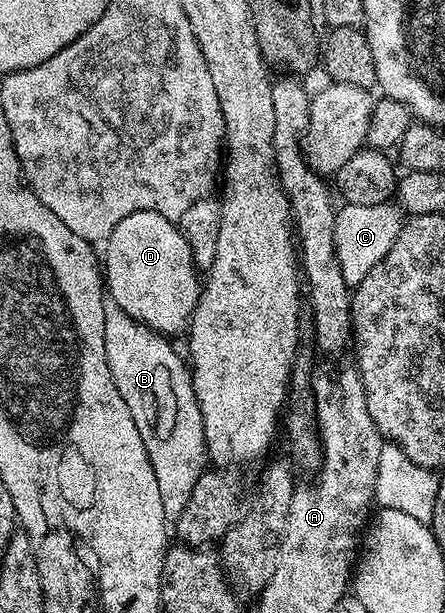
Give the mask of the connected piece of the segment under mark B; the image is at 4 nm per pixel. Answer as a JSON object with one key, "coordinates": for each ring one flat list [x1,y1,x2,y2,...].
{"coordinates":[[114,300,106,302,107,366,117,391,121,391,121,399,125,399,133,415,133,423,137,423,137,431,141,431,153,475,157,475,157,488,161,490,161,507,165,507,167,518,176,519,189,503,198,477,205,472,209,450,203,434,203,412,191,384,188,362,175,354,167,340,138,317,129,316]]}

